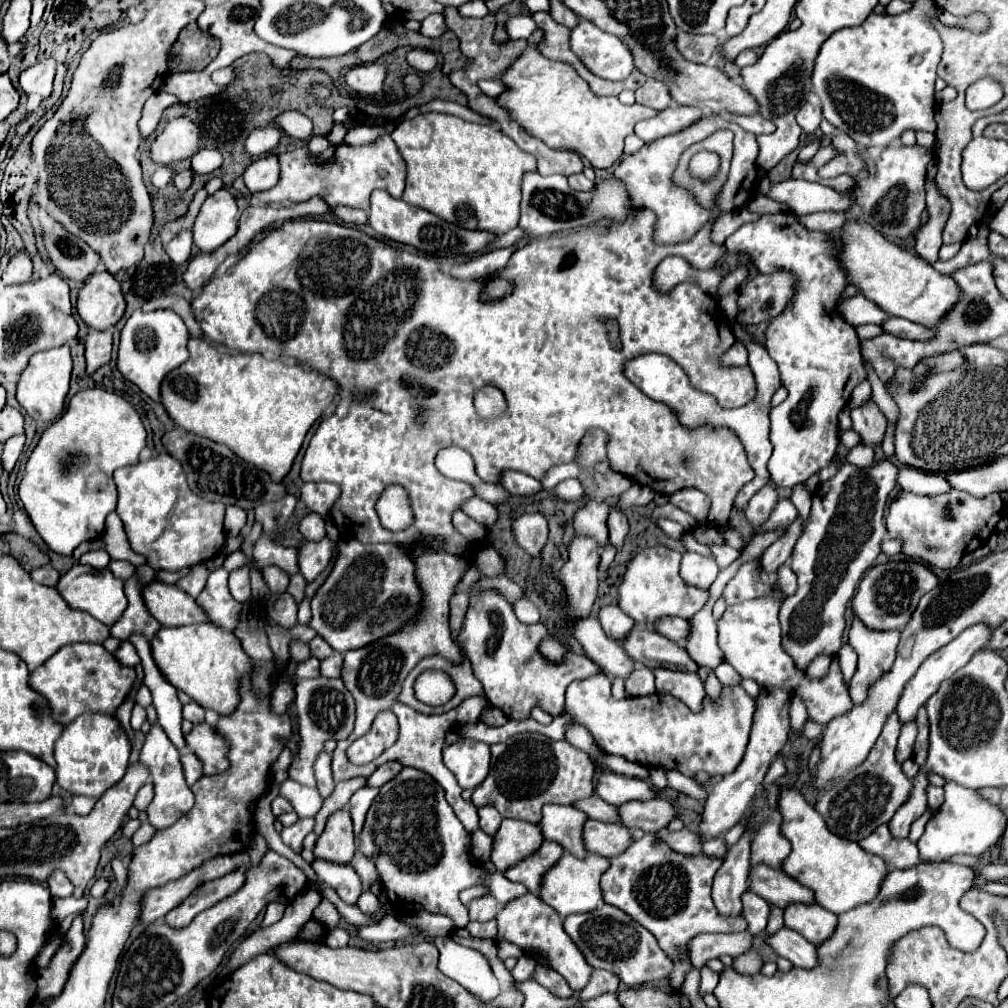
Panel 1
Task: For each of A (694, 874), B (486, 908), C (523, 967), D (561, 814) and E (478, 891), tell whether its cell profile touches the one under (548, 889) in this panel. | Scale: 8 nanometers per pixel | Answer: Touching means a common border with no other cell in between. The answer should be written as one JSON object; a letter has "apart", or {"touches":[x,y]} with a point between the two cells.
{"A":{"touches":[600,879]},"B":"apart","C":"apart","D":{"touches":[575,855]},"E":"apart"}

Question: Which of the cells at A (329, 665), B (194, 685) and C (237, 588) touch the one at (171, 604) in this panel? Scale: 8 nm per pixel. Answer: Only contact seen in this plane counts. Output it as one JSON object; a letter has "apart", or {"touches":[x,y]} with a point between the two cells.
{"A":"apart","B":{"touches":[184,625]},"C":"apart"}

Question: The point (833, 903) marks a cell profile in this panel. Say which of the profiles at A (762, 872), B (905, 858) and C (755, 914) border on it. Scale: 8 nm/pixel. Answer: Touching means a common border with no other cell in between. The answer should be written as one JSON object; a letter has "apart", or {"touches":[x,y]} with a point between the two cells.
{"A":{"touches":[799,883]},"B":{"touches":[872,854]},"C":"apart"}

